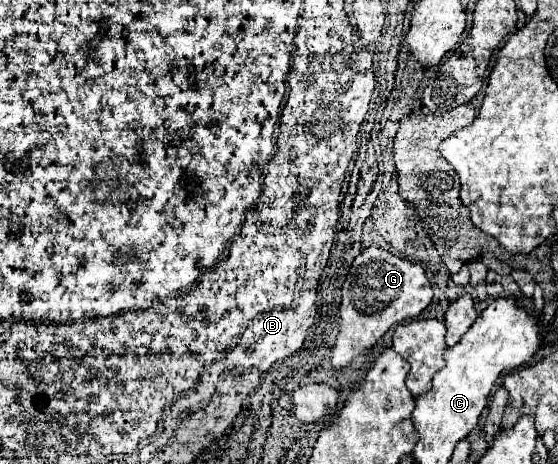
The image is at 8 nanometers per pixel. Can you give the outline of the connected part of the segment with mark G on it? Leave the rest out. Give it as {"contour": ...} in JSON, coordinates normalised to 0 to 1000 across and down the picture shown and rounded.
{"contour":[[[674,537],[674,545],[677,550],[656,550],[649,541],[634,558],[613,614],[609,718],[595,756],[599,795],[624,791],[631,774],[670,748],[706,696],[742,688],[774,649],[774,619],[756,571],[717,558],[688,537]]]}

